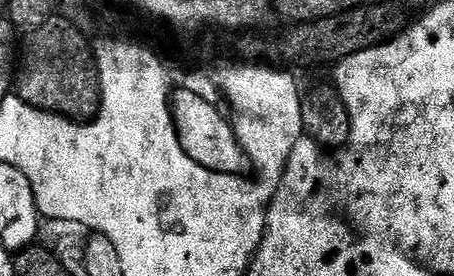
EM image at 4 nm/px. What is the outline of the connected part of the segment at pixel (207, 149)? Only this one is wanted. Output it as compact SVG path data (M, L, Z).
M188 92L177 93L170 99L171 120L179 146L186 152L189 160L203 166L216 176L239 176L248 173L249 163L246 154L235 139L234 129L226 117L218 114L216 107Z

